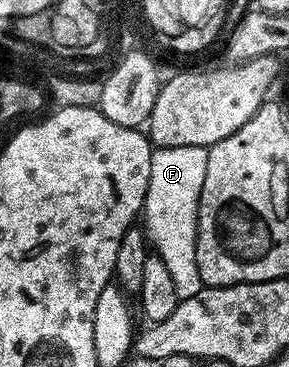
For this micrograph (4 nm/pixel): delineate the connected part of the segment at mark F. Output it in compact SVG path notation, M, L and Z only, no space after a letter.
M170 146L156 148L150 158L150 186L146 190L142 227L148 237L151 251L162 263L174 281L174 290L178 290L178 298L184 300L205 287L198 274L198 258L196 257L196 223L198 222L198 206L202 182L206 182L206 158L208 149L202 146Z

